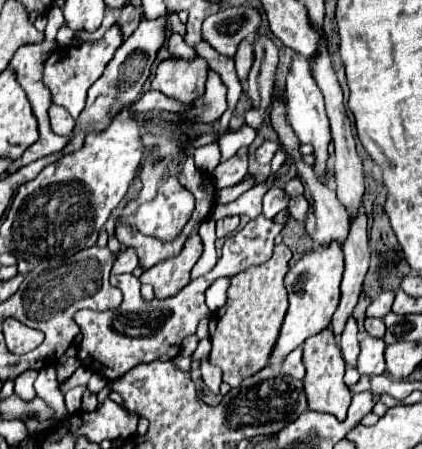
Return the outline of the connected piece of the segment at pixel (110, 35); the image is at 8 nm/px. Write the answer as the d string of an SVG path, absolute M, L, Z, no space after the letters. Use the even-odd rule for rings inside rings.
M115 22L98 43L86 43L82 47L56 49L48 57L48 61L44 63L44 71L42 71L42 83L48 87L48 91L52 95L52 103L62 105L76 119L78 113L84 109L86 91L102 75L104 67L108 65L122 43L122 33L120 33L118 23Z

